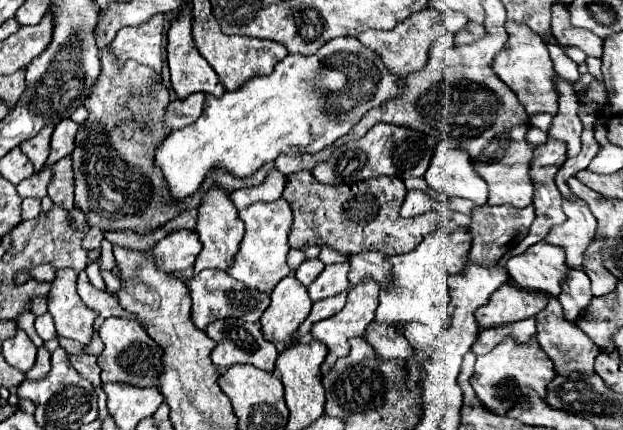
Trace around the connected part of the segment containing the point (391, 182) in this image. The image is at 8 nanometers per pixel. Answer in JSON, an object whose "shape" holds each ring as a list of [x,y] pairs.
{"shape":[[[294,172],[286,178],[284,188],[284,198],[290,202],[294,214],[290,248],[302,248],[304,244],[330,244],[342,254],[358,254],[362,248],[376,250],[380,254],[410,252],[426,234],[440,228],[442,216],[438,212],[426,212],[424,216],[402,218],[400,206],[406,192],[402,180],[392,176],[370,178],[358,184],[324,186],[314,180],[310,172]]]}

